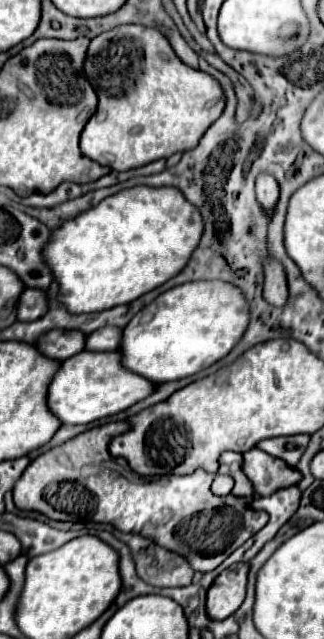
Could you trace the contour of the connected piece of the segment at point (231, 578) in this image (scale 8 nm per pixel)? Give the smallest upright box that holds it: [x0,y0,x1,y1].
[207,563,249,621]

